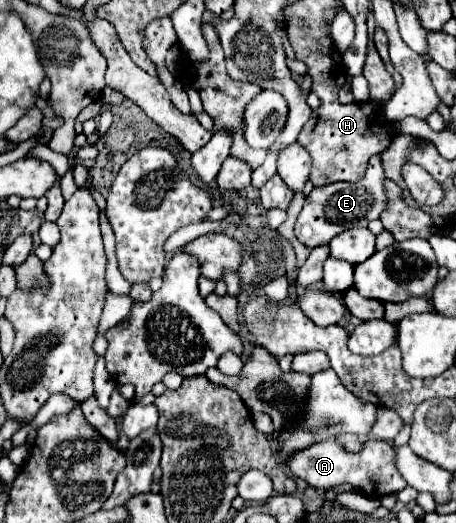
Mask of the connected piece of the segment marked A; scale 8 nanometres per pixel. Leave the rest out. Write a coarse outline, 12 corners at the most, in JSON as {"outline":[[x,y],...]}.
{"outline":[[336,439],[286,461],[296,477],[328,491],[350,483],[368,497],[406,487],[394,447],[366,441],[348,453]]}

